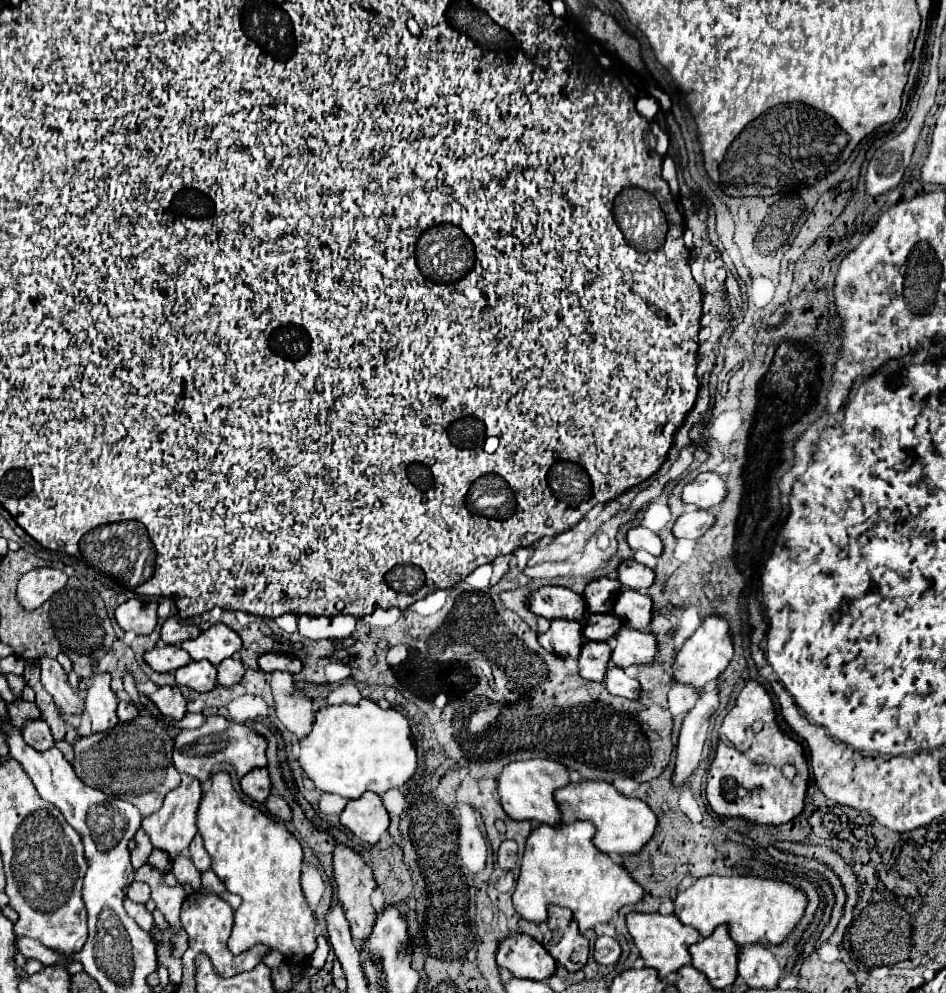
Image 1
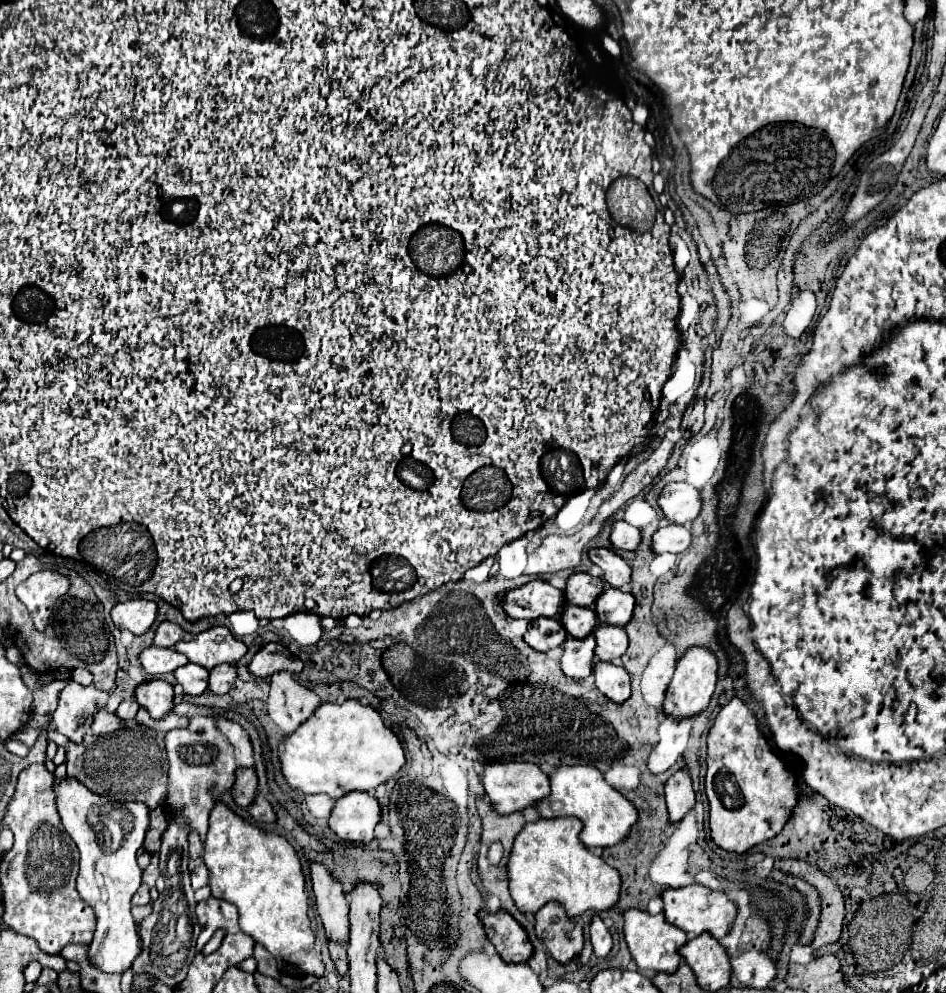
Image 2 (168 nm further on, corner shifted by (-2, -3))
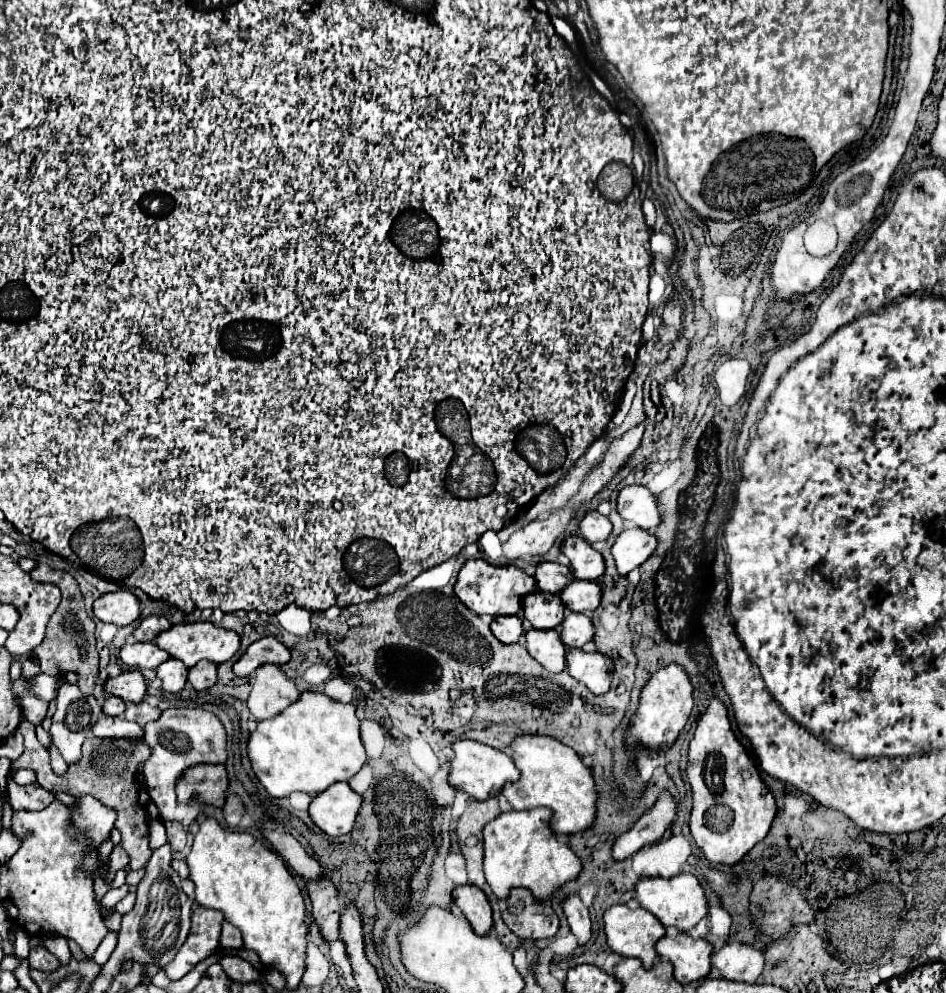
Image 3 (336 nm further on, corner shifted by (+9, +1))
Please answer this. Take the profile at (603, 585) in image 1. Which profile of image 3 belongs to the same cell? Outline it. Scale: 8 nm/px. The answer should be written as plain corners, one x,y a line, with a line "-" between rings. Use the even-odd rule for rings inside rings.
542,561
542,563
536,565
534,579
538,583
538,591
560,593
562,587
566,587
574,579
574,575
572,575
570,567
566,567
566,565

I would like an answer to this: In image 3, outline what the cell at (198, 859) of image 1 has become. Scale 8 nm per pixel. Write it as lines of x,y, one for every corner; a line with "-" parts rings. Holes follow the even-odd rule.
164,823
166,825
166,835
172,851
182,851
186,845
186,831
182,823

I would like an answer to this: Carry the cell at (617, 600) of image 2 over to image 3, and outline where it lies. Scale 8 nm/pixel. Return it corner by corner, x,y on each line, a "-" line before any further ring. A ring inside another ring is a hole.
572,581
560,591
560,599
566,609
574,613
586,613
600,605
602,591
594,581

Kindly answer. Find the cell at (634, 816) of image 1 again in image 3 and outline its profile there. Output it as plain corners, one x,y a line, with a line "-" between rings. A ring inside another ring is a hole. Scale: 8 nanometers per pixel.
518,735
514,737
510,749
512,759
520,771
520,779
514,783
506,783
506,787
502,787
502,795
508,799
512,809
552,809
554,815
550,819
550,827
558,835
578,833
592,825
596,815
594,779
576,751
546,735

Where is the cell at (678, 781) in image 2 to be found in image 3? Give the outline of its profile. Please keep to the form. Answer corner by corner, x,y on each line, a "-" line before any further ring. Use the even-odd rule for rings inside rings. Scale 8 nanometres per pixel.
664,791
654,803
654,807
648,813
644,813
632,825
630,831
626,831
614,841
614,847
612,847
614,861
624,861
632,857
636,851
640,851
642,847
658,843
664,831
674,821
674,815
676,815
676,801
668,791

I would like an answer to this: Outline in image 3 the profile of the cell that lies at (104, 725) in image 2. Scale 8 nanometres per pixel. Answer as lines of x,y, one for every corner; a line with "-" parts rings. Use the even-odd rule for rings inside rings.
102,717
94,725
94,735
100,739
130,739
130,741
142,741
144,731
138,723
130,723
124,717

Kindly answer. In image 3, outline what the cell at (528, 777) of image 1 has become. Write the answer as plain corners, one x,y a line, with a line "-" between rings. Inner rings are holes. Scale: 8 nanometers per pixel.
462,739
462,741
454,741
452,745
454,751
454,759
450,761
450,775
448,775
448,783
454,789
466,791
470,797
474,799
488,799
500,793
502,785
506,781
516,781
520,777
520,771
516,769
514,761
488,745
482,745
478,741
470,741
470,739

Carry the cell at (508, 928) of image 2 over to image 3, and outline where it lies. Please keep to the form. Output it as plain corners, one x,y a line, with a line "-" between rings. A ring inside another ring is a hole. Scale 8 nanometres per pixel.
470,883
458,885
454,887
452,897
478,935
484,935
492,927
492,909
488,905
486,895
478,887

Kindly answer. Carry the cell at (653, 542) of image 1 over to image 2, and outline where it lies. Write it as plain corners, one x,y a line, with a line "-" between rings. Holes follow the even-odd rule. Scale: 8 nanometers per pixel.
617,521
613,525
613,531
611,531
611,543
615,549
621,549
621,551
635,551
641,543
641,531
625,521

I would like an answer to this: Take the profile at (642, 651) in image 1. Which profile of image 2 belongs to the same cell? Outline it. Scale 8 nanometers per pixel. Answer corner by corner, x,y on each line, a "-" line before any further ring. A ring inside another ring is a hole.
599,625
595,627
593,635
597,637
597,651
595,655
601,661
613,661
621,655
625,655
627,645
629,645
629,637
625,633
623,627
613,627
613,625

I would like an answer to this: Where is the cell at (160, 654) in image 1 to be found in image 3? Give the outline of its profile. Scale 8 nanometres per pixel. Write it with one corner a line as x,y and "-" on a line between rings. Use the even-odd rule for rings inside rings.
132,643
120,649
120,659
132,669
156,669
160,663
168,661
170,655
154,643

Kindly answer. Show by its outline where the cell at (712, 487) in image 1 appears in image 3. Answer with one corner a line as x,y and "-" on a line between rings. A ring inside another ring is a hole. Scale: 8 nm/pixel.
642,485
624,487
618,495
616,511
624,521
630,521
646,531
654,529
660,523
656,497

